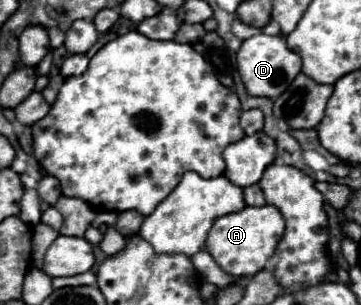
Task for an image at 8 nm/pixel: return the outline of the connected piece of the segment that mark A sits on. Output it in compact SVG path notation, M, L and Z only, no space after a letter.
M268 204L260 208L246 206L240 212L220 216L212 224L208 232L208 240L206 240L206 250L212 254L216 264L226 274L234 278L252 278L256 272L260 272L266 266L282 234L284 234L284 218L278 212L278 208Z

